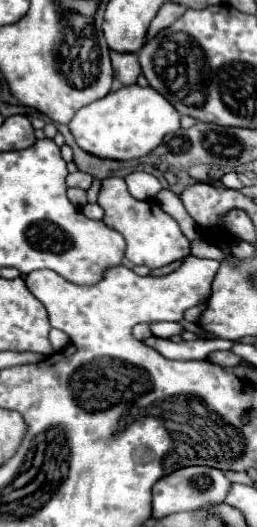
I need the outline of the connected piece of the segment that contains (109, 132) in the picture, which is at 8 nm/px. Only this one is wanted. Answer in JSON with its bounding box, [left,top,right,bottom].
[69,85,181,161]

